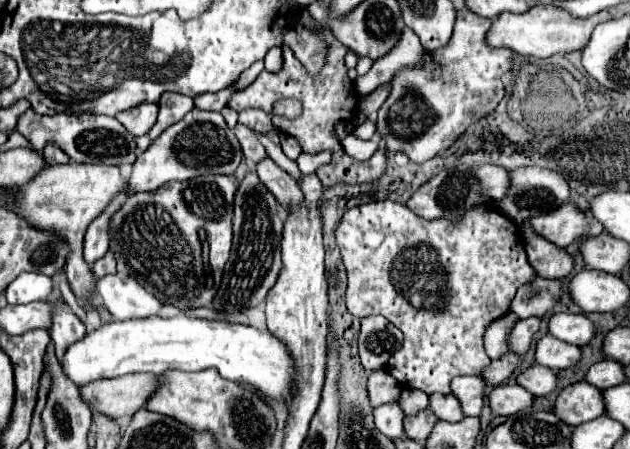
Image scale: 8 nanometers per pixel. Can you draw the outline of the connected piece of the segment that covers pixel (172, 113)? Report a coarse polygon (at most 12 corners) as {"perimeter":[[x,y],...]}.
{"perimeter":[[165,92],[159,118],[147,136],[155,140],[165,128],[179,122],[193,98]]}

